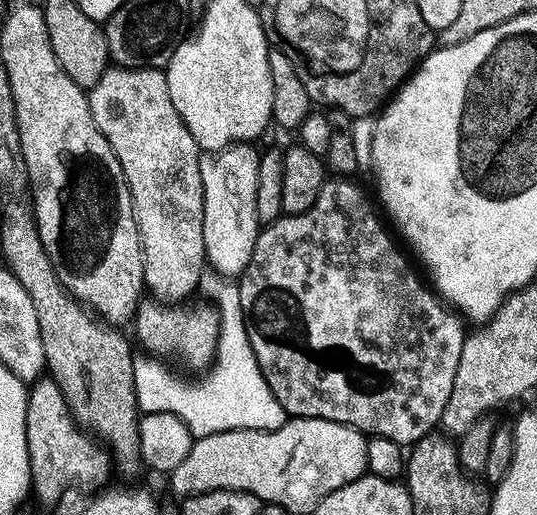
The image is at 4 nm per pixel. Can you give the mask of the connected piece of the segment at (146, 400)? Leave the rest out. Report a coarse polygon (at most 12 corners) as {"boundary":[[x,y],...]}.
{"boundary":[[243,329],[219,333],[204,379],[134,357],[139,412],[193,438],[276,431],[288,416]]}

